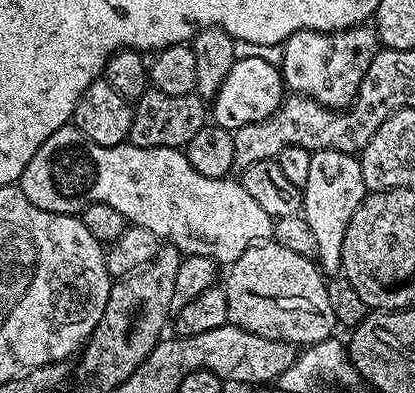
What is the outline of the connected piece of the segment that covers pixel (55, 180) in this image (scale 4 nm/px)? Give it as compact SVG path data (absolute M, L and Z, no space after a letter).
M67 125L56 129L36 149L32 161L24 169L20 180L20 186L24 197L32 201L45 211L60 213L61 215L81 216L87 207L97 203L111 206L117 213L123 215L127 224L144 229L152 229L160 241L165 241L180 250L182 255L199 255L200 257L212 257L220 265L229 265L240 258L249 247L259 241L266 241L274 234L274 220L256 200L248 194L241 182L233 178L213 179L204 177L192 169L185 150L176 147L138 147L129 141L109 147L108 145L96 145L80 129L73 125Z

